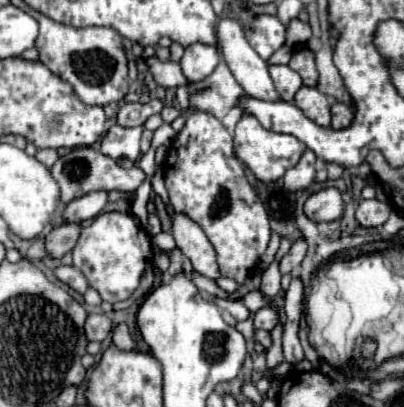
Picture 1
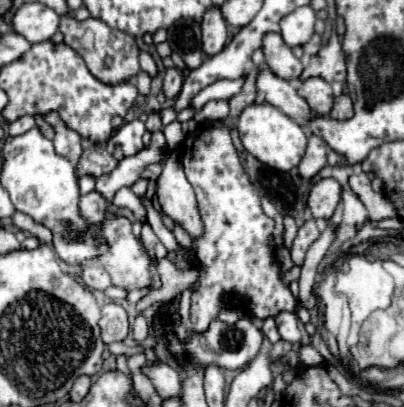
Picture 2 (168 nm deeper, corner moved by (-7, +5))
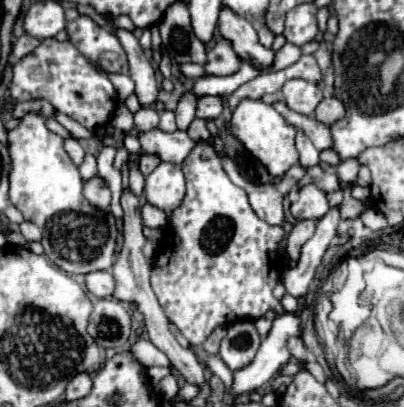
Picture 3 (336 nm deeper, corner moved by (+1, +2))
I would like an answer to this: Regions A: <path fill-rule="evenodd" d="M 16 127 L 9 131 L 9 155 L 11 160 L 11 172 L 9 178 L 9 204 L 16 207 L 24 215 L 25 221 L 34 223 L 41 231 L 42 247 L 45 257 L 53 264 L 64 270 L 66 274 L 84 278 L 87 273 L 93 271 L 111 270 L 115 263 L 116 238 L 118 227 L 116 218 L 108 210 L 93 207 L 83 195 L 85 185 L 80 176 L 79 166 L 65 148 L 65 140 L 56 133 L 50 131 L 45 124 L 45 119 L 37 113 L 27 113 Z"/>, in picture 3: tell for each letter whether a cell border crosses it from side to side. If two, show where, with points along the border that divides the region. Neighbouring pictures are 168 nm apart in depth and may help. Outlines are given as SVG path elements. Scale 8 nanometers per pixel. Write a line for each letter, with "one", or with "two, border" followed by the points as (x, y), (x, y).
A: one

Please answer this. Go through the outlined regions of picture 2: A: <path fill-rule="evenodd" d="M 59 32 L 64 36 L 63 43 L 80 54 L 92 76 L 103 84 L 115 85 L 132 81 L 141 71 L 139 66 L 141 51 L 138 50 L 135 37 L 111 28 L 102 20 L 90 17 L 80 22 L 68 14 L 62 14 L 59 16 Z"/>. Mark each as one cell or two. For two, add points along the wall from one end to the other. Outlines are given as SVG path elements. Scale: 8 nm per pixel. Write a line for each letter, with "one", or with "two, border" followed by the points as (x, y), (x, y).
A: one

